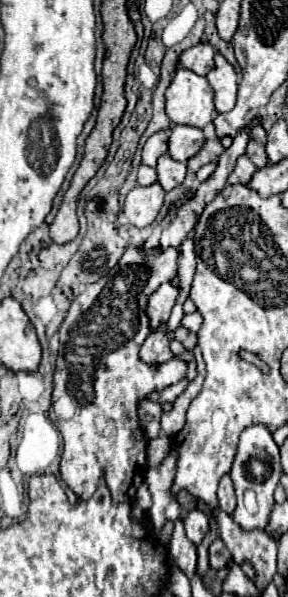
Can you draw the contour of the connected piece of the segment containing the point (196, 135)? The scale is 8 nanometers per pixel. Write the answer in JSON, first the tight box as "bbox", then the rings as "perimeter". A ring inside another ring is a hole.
{"bbox":[169,125,205,161],"perimeter":[[[175,125],[169,137],[169,155],[177,161],[189,161],[195,157],[205,143],[203,129],[189,125]]]}

